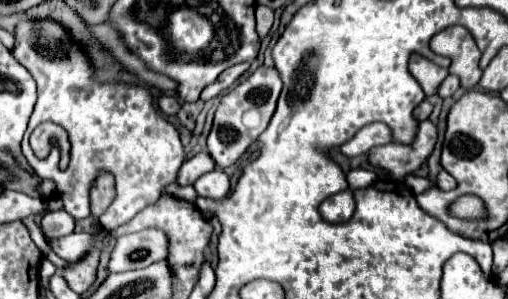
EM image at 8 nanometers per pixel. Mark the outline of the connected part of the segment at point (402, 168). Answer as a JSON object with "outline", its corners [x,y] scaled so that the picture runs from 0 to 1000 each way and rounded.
{"outline":[[[835,401],[827,408],[823,462],[811,488],[791,488],[776,475],[740,488],[724,508],[724,548],[736,562],[748,562],[776,602],[795,602],[803,582],[831,562],[831,548],[850,515],[858,468],[862,468],[858,415],[850,415],[846,401]]]}

